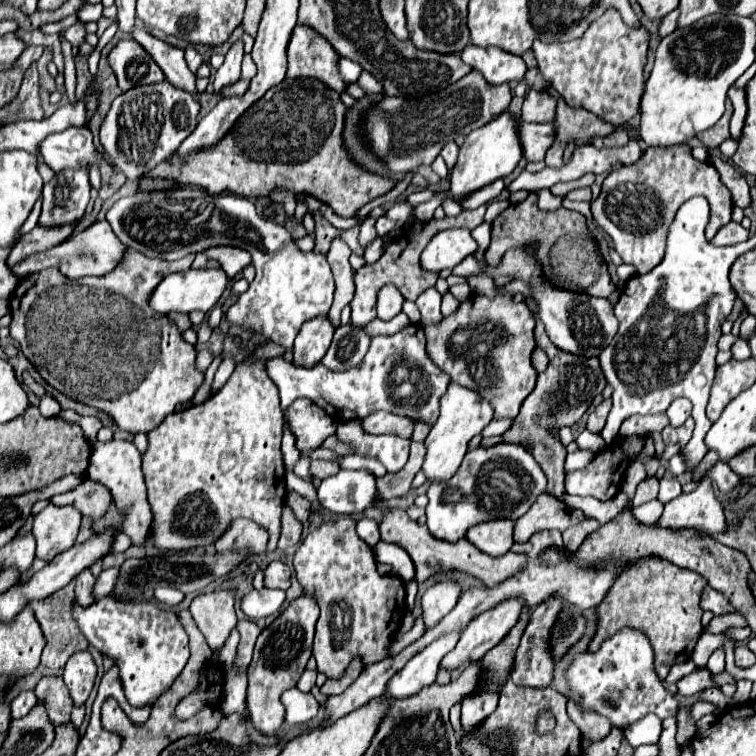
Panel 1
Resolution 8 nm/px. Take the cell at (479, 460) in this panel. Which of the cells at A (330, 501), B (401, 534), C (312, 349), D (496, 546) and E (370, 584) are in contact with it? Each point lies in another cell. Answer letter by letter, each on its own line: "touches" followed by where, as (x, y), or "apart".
A: apart
B: touches (442, 538)
C: apart
D: touches (488, 521)
E: apart

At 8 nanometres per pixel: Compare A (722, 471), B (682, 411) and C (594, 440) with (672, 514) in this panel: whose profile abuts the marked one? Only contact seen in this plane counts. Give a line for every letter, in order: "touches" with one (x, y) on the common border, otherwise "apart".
A: touches (712, 482)
B: apart
C: apart

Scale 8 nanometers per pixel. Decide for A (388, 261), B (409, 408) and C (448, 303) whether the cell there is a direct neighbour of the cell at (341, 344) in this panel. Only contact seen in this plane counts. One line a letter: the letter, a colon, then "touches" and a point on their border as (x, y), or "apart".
A: touches (357, 325)
B: touches (353, 366)
C: apart

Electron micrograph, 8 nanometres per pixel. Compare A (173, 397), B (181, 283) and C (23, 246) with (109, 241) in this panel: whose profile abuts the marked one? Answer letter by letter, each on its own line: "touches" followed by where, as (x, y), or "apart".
A: touches (77, 278)
B: apart
C: touches (39, 251)

